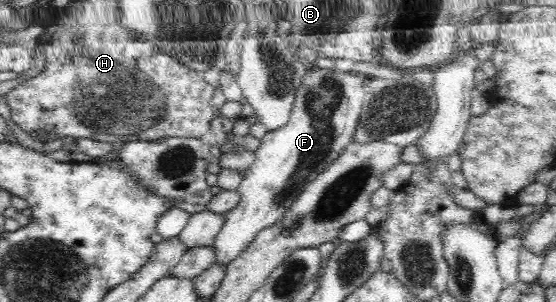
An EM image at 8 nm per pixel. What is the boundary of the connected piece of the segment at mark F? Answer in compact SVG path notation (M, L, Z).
M316 66L308 67L307 72L296 89L295 100L293 103L292 115L287 125L276 131L266 132L260 140L261 144L254 151L254 163L248 167L248 173L237 187L239 202L225 213L225 222L222 229L215 235L213 248L216 254L215 263L229 265L236 260L252 243L257 233L265 230L266 227L274 225L290 205L296 201L301 191L321 175L330 163L343 152L343 149L352 142L354 130L357 127L358 119L362 112L363 97L365 94L363 83L365 77L356 73L319 68Z

